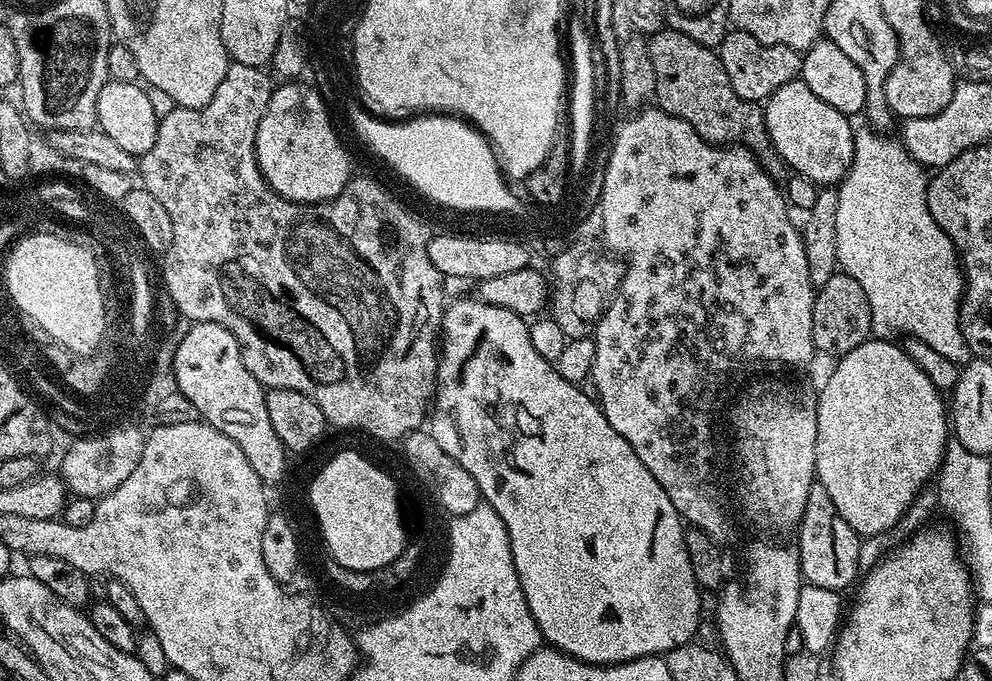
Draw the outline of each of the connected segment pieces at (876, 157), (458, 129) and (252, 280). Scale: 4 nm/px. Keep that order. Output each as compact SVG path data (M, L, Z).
M871 126L863 127L857 127L852 133L854 158L850 170L838 185L836 229L838 230L839 267L850 278L854 278L854 282L858 282L858 286L862 286L862 290L866 290L866 298L870 302L870 310L872 311L872 331L877 337L888 338L893 335L891 332L905 332L903 334L905 337L926 342L926 346L938 350L938 354L950 358L950 362L963 366L973 359L972 351L968 349L968 343L966 338L962 338L962 330L960 329L960 305L964 294L964 273L960 266L960 257L956 255L954 242L950 242L946 230L942 230L942 226L938 226L938 222L934 222L934 218L930 214L930 206L926 206L929 173L923 164L920 164L909 154L899 139L891 140L888 134L883 131Z
M420 114L404 121L408 128L380 128L384 136L376 136L376 148L380 148L379 159L386 162L389 169L400 168L404 175L419 185L419 189L443 200L445 209L461 208L465 214L472 214L475 208L505 208L512 198L508 193L506 177L500 171L492 145L473 125L447 114Z
M235 62L229 63L226 78L222 78L218 90L214 90L214 98L201 108L175 108L170 114L159 117L158 138L154 138L154 146L139 157L139 183L166 209L170 214L170 226L174 226L174 234L167 252L162 256L162 280L171 285L173 297L183 312L195 316L198 322L214 322L218 326L226 326L240 347L242 362L246 362L246 370L254 374L254 378L265 389L281 388L282 390L298 390L298 394L306 394L322 410L329 425L336 428L353 428L356 432L365 432L376 440L403 441L411 432L423 429L430 405L436 395L436 370L438 367L438 337L444 322L445 276L430 262L428 241L430 231L411 212L407 203L403 204L392 192L387 192L376 180L368 176L353 175L348 184L333 200L323 200L321 204L296 204L276 191L264 180L260 167L256 165L256 135L258 122L262 122L262 114L266 114L266 106L270 106L270 98L274 91L273 77L264 68L242 66Z

